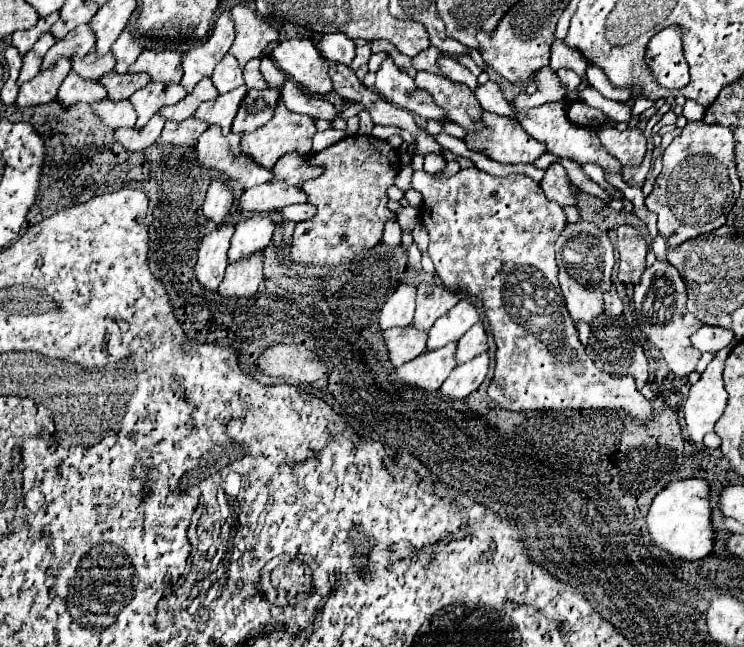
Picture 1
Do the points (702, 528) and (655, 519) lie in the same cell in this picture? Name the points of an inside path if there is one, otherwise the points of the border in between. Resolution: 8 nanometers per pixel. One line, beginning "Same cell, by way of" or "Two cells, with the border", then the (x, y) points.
Same cell, by way of (679, 519)

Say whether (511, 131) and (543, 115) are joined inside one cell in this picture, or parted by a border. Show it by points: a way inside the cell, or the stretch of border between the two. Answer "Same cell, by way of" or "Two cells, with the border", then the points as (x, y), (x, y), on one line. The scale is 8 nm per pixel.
Two cells, with the border (518, 121), (522, 128), (524, 128), (525, 133), (529, 134), (529, 137), (544, 142), (547, 146), (547, 151)

